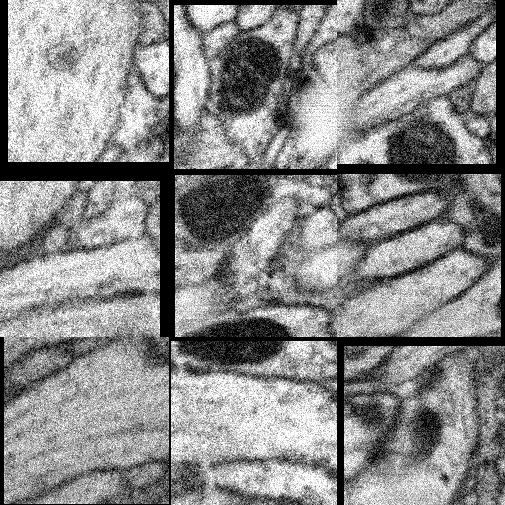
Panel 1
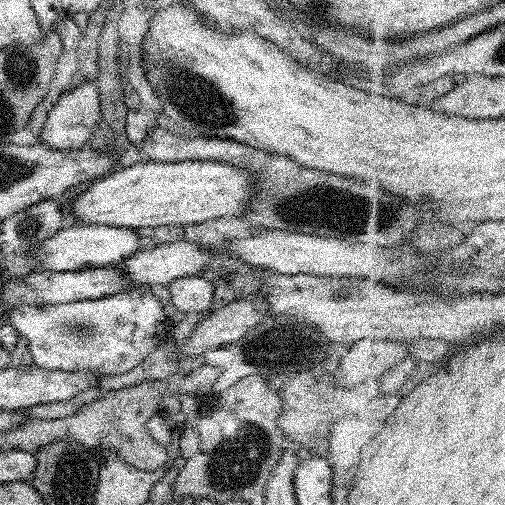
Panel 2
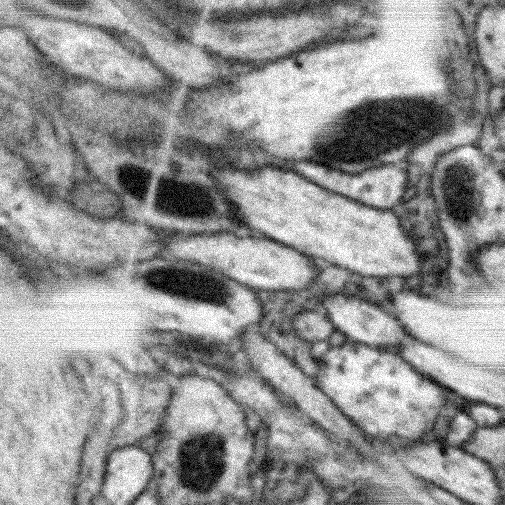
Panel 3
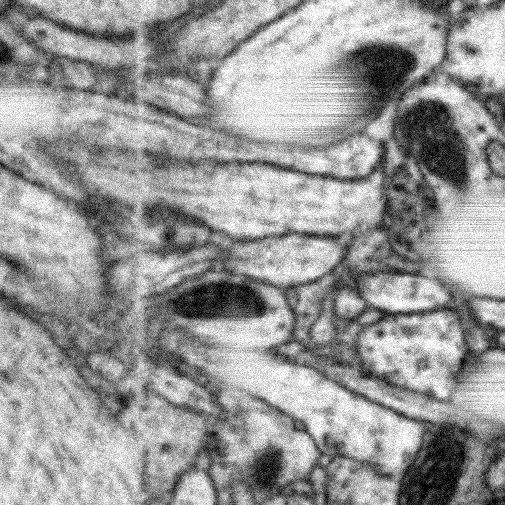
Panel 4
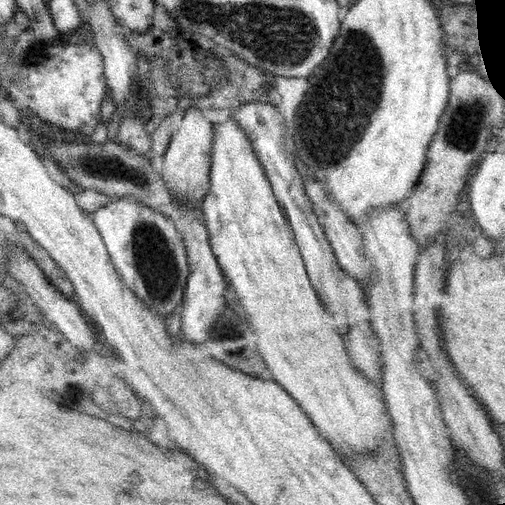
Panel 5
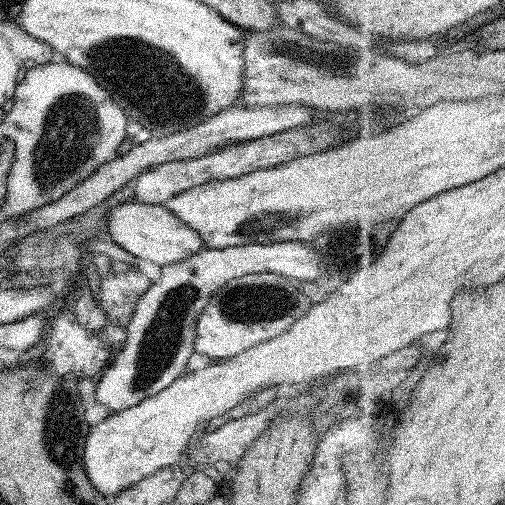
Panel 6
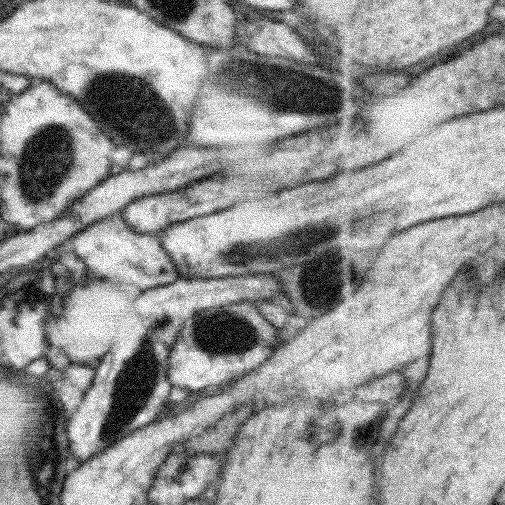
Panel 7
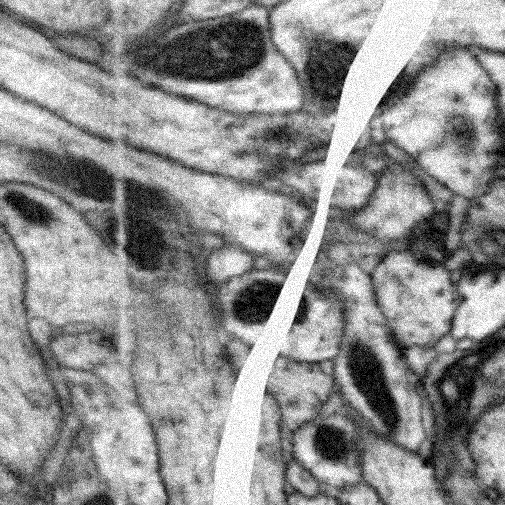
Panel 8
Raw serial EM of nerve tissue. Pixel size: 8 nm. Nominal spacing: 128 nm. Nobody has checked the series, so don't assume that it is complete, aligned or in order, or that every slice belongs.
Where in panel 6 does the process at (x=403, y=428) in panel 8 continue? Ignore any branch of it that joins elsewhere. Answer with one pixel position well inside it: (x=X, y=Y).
(x=158, y=341)

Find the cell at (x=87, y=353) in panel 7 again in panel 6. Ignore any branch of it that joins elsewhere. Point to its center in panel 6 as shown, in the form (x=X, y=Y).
(x=117, y=294)

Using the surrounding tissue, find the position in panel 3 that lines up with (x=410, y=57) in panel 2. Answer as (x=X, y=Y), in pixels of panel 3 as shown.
(x=165, y=30)

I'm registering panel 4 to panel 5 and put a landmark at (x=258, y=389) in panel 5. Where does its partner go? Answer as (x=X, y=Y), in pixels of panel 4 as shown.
(x=89, y=228)

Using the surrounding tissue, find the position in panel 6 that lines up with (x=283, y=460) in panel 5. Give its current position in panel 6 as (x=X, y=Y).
(x=489, y=218)

